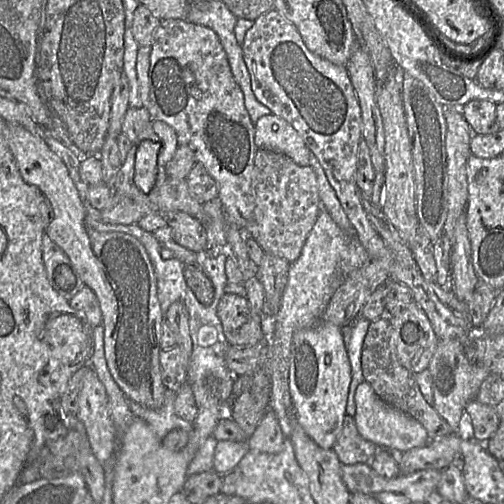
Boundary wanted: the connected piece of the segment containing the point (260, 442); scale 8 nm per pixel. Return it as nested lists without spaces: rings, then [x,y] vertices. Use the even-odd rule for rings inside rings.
[[[268,409],[246,440],[250,449],[268,454],[279,453],[288,439],[273,410]]]

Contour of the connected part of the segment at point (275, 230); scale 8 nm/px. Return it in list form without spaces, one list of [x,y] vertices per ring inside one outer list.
[[[259,148],[254,159],[251,189],[255,207],[246,228],[248,236],[262,247],[265,254],[294,262],[323,208],[314,170],[310,165],[299,166],[280,152]]]

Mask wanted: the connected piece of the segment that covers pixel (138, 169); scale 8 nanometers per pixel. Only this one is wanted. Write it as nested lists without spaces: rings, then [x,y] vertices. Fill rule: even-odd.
[[[143,140],[139,143],[135,154],[135,183],[144,193],[154,187],[158,174],[158,153],[160,143]]]

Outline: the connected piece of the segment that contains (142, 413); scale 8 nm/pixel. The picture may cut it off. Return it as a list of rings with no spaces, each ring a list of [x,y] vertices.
[[[166,389],[163,405],[157,410],[149,409],[135,402],[129,402],[129,409],[133,418],[140,418],[146,421],[160,440],[176,428],[181,428],[191,433],[193,422],[181,419],[175,412],[176,395],[176,392]]]

